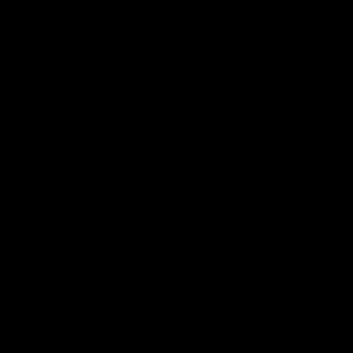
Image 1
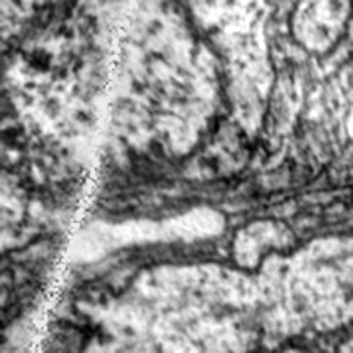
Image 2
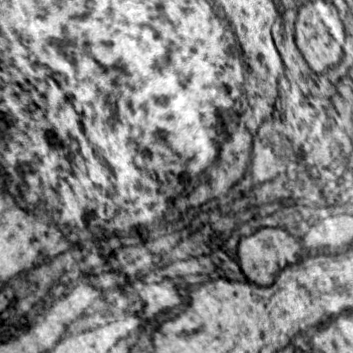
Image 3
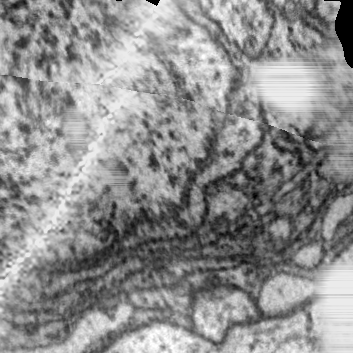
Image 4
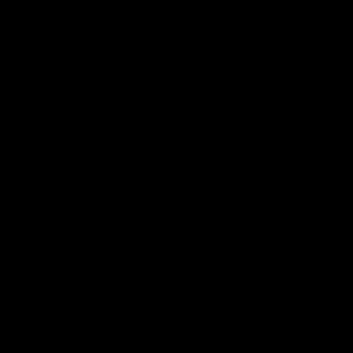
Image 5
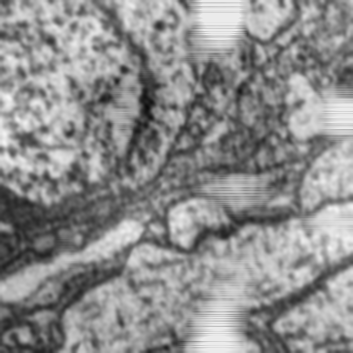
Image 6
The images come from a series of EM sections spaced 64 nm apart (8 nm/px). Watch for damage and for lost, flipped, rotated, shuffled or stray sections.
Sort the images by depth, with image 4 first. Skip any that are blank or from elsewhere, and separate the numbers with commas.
4, 3, 6, 2

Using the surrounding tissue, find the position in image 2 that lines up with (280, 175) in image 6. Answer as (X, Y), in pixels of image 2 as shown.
(346, 200)

